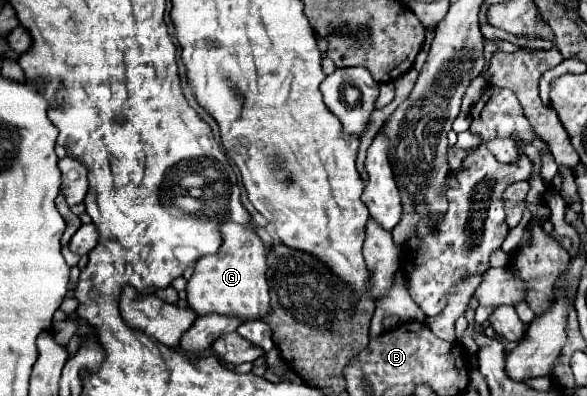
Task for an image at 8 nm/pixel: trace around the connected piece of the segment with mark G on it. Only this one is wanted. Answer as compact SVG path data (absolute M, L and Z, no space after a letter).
M224 222L222 226L224 244L220 246L218 254L204 256L196 262L194 274L186 284L186 302L196 316L220 314L232 316L242 322L246 320L260 320L270 312L270 294L266 282L266 258L264 258L264 244L254 234L254 226Z

